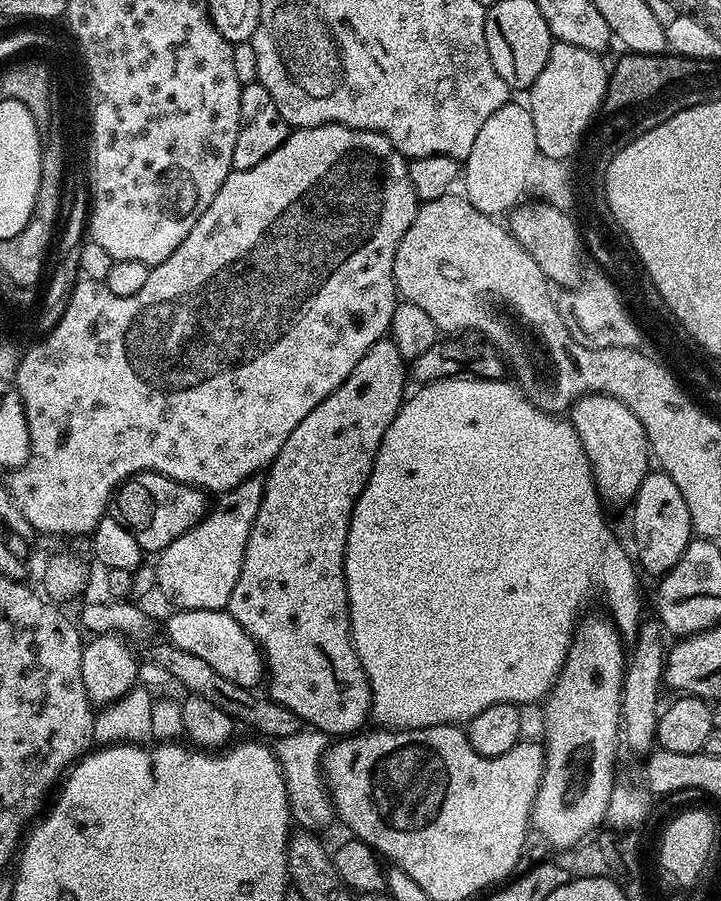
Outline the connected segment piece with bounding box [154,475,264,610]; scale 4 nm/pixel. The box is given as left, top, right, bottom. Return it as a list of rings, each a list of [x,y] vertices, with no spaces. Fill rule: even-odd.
[[[259,475],[249,476],[229,492],[215,497],[216,505],[205,511],[204,517],[186,534],[174,538],[170,546],[159,553],[155,561],[156,586],[159,595],[164,595],[179,610],[224,610],[230,602],[234,582],[242,570],[242,558],[246,554],[246,542],[258,506],[262,504],[264,480]]]

